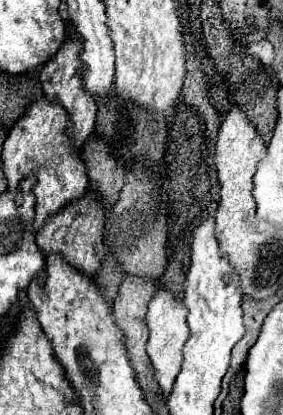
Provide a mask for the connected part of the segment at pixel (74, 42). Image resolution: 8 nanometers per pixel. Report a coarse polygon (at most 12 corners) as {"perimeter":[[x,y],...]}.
{"perimeter":[[69,39],[43,65],[41,85],[69,113],[69,135],[81,147],[97,103],[81,81],[83,43]]}

